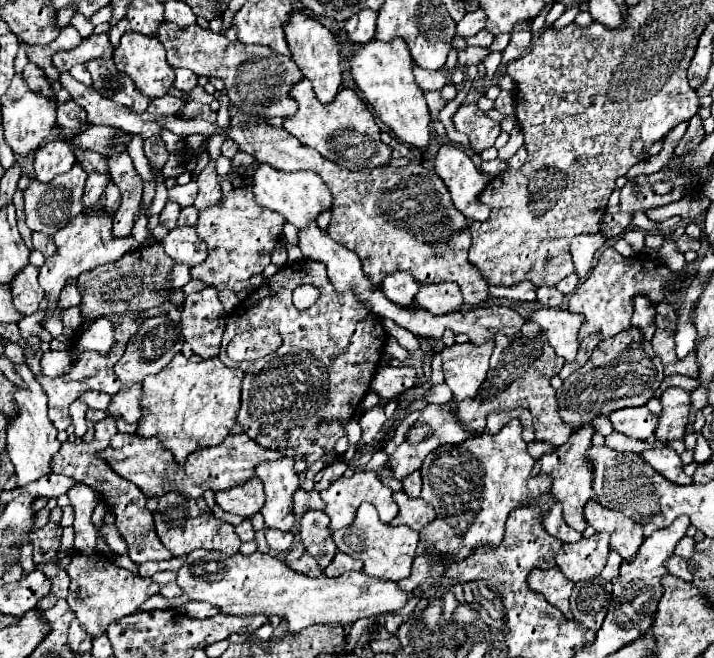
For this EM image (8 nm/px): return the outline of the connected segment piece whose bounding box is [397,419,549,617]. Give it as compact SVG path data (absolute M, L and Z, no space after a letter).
M511 419L495 435L483 433L457 445L443 445L425 457L421 467L421 499L433 505L437 517L421 529L421 533L425 533L425 541L419 545L421 555L413 559L411 575L399 583L407 593L405 607L397 611L401 617L411 615L419 599L431 597L431 591L441 585L443 565L431 565L427 561L427 551L453 551L457 559L461 559L477 545L495 547L503 539L503 527L509 511L517 505L533 505L535 497L549 493L549 477L533 477L533 463L535 459L527 453L527 443L521 439L521 423L517 419Z

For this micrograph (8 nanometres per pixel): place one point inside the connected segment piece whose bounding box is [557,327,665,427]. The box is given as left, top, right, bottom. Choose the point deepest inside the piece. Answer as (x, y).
(624, 371)

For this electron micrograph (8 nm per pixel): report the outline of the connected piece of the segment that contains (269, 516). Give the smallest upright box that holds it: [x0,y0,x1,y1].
[255,457,299,531]

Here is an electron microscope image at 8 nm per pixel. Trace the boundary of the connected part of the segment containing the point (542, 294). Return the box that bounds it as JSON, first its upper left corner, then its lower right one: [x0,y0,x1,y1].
[537,287,563,307]

